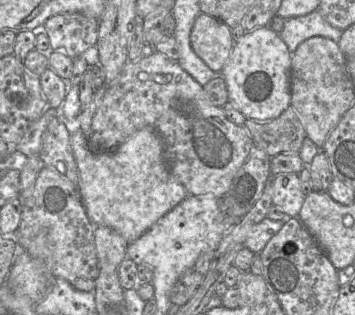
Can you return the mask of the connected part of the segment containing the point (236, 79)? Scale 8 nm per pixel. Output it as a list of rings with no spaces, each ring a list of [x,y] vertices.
[[[261,26],[257,27],[251,31],[246,31],[245,34],[236,42],[232,47],[230,55],[225,62],[221,72],[216,75],[221,75],[225,80],[228,92],[228,101],[232,102],[237,110],[239,110],[246,119],[255,120],[257,122],[269,122],[281,115],[281,113],[287,109],[290,105],[290,65],[291,65],[291,55],[292,53],[289,51],[287,45],[280,37],[280,34],[272,30],[269,26]]]

